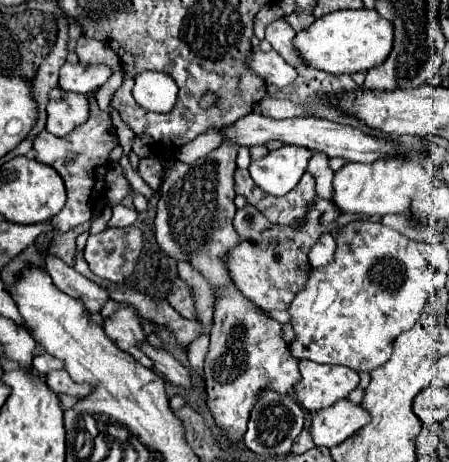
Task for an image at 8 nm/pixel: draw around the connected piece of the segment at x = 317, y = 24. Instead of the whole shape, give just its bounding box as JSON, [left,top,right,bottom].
[296,10,394,74]

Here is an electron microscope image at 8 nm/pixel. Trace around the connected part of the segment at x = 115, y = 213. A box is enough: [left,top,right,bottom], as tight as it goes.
[108,204,138,228]

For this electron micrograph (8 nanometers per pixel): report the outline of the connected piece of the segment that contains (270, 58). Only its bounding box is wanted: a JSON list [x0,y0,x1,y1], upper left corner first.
[250,50,298,88]

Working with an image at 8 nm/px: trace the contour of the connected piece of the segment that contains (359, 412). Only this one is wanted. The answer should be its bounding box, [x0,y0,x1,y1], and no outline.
[312,398,372,446]

